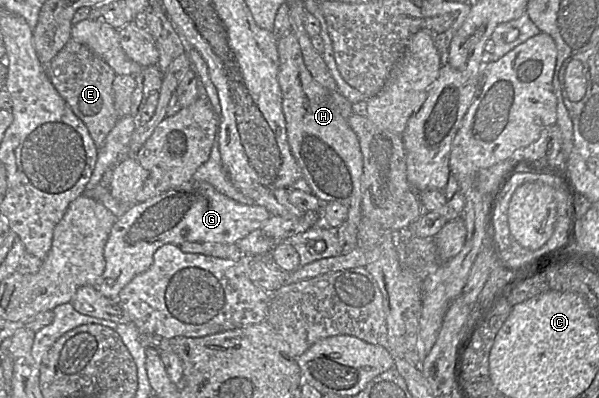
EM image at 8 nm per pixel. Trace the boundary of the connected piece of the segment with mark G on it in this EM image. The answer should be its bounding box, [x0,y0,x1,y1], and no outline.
[95,180,271,299]

